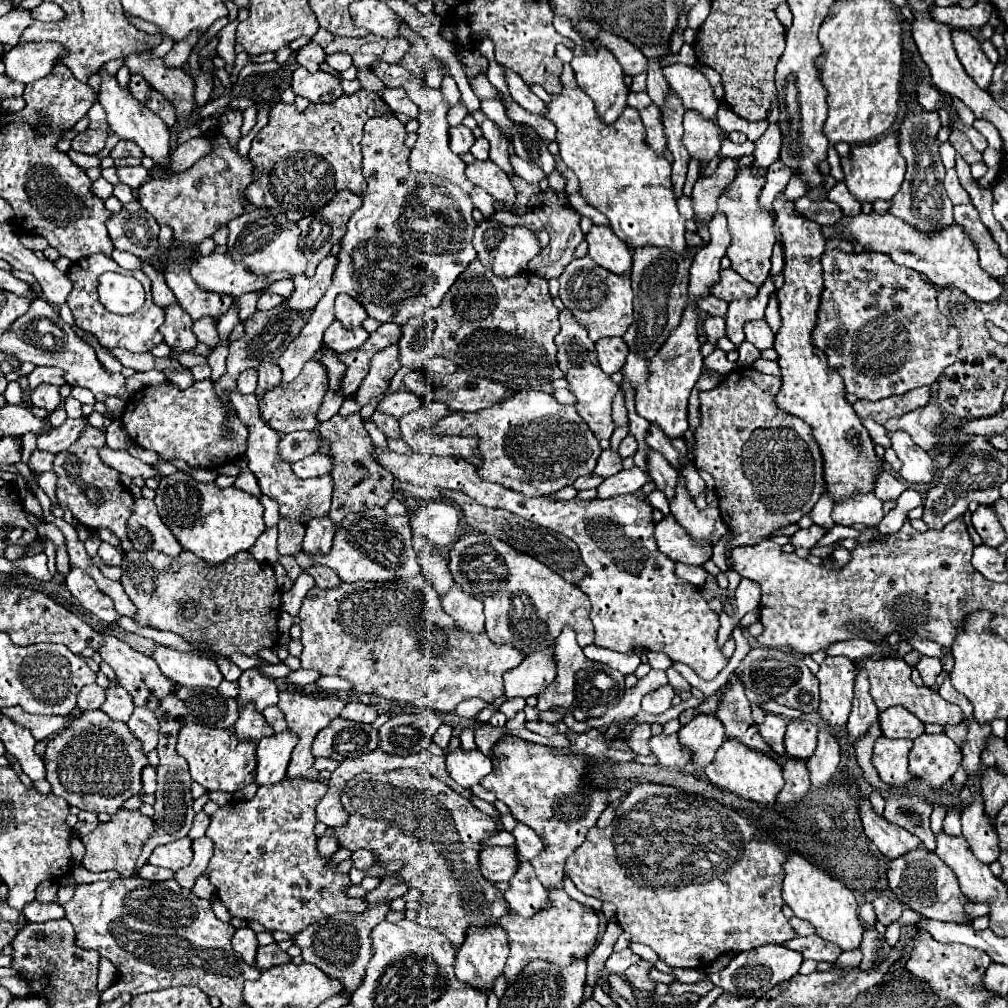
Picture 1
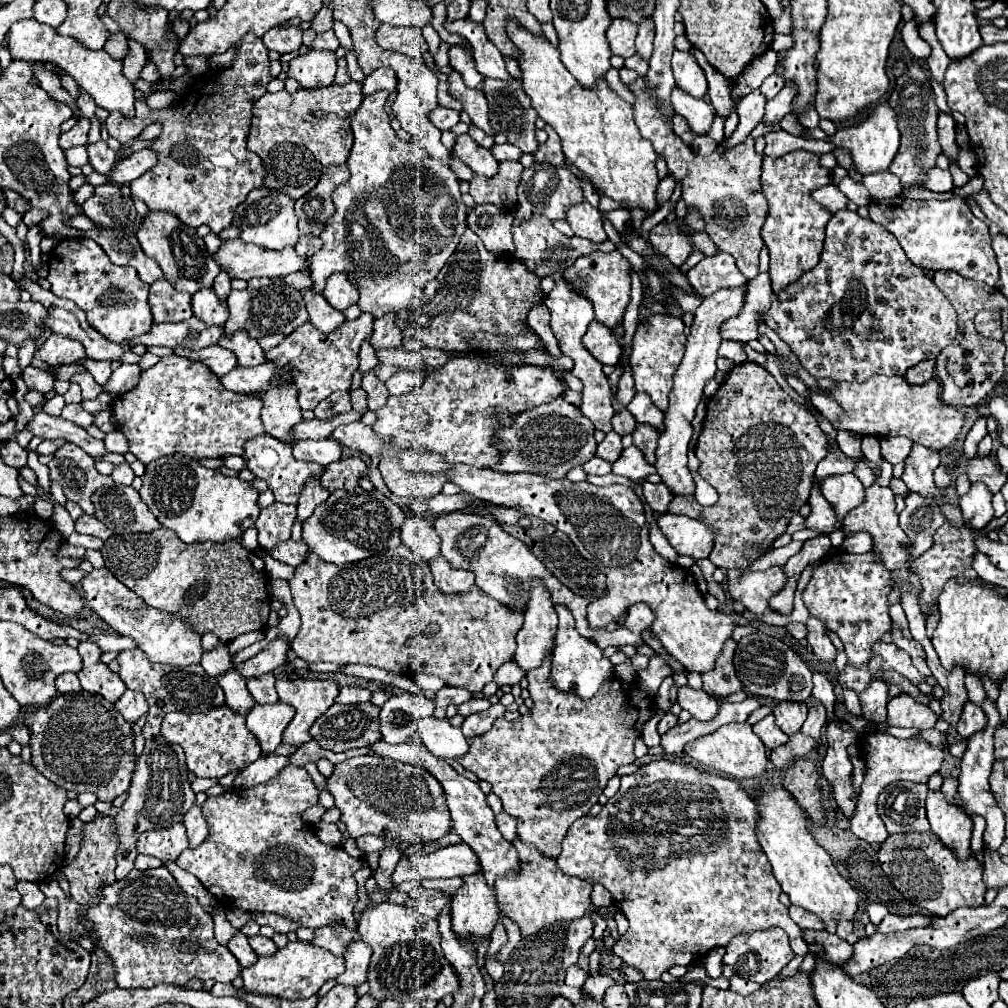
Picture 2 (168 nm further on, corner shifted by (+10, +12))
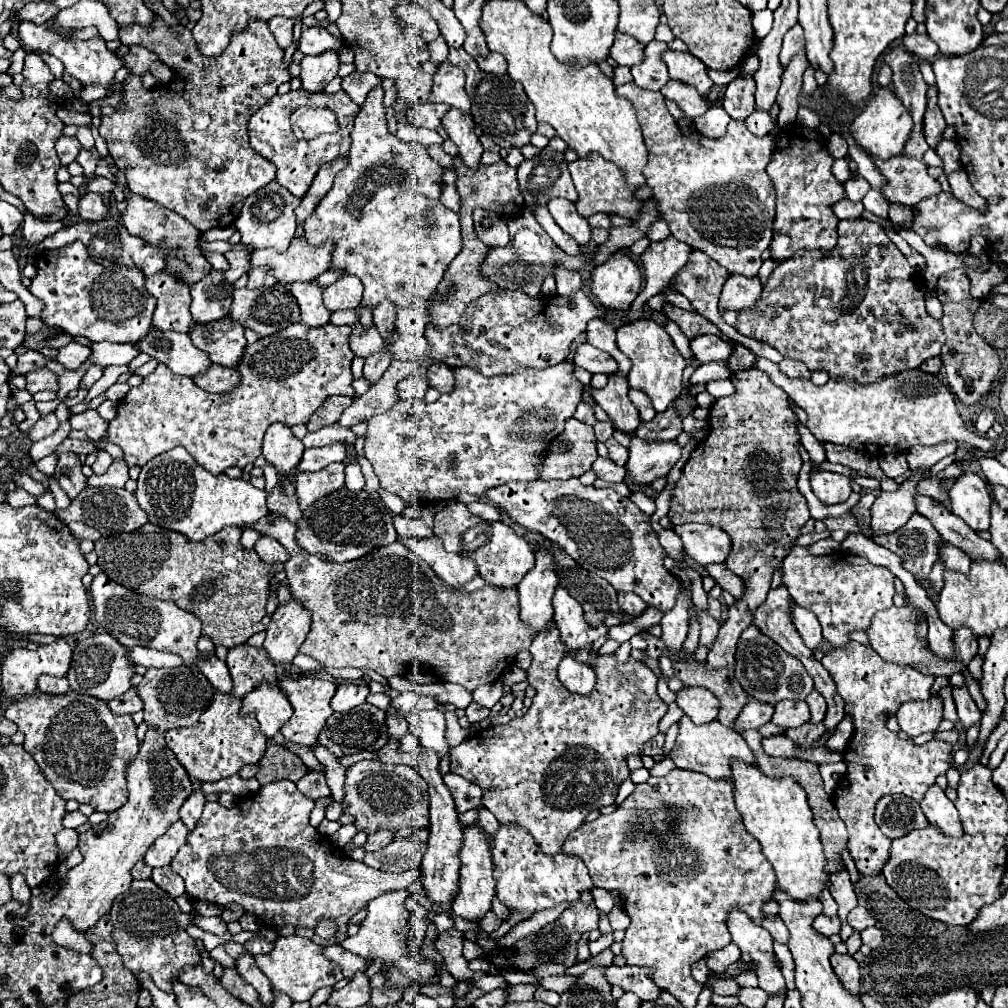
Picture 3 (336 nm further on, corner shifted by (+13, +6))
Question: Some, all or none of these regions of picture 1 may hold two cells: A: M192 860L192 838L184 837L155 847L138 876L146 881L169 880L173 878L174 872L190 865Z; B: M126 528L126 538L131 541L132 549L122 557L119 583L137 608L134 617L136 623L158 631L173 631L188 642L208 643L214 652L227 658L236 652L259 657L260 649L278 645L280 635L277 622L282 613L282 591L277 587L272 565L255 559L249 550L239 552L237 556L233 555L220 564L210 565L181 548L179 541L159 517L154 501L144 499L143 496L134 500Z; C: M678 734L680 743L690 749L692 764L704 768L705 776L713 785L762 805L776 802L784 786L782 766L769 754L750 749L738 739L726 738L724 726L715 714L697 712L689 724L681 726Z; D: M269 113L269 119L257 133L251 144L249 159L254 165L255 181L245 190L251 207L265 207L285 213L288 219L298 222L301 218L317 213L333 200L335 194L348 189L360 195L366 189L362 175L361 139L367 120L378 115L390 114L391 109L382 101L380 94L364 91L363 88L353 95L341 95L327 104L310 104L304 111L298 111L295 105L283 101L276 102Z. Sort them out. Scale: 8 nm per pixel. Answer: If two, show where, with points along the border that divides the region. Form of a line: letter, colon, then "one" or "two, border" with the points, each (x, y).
A: two, border (148, 863), (169, 868), (173, 872)
B: two, border (132, 548), (140, 551), (155, 549), (169, 555), (174, 555), (184, 550)
C: two, border (726, 738), (718, 746), (712, 758), (704, 767)
D: one

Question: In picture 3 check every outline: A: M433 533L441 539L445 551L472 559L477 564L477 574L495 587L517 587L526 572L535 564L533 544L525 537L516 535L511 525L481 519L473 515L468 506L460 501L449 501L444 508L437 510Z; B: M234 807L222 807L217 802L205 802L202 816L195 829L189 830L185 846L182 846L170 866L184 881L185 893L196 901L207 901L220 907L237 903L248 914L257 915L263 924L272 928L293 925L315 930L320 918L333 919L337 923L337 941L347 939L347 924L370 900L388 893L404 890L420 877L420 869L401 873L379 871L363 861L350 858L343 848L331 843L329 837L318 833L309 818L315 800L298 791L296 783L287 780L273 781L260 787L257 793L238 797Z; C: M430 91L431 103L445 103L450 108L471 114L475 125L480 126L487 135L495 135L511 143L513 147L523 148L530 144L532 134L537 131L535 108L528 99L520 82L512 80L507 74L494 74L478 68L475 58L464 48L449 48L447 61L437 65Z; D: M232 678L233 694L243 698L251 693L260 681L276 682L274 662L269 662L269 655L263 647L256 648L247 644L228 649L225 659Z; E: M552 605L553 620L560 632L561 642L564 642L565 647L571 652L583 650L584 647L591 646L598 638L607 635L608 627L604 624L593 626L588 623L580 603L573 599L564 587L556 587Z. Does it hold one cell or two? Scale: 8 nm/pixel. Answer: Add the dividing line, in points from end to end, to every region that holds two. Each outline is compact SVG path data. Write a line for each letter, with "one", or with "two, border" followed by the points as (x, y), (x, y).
A: one
B: one
C: two, border (447, 61), (459, 66), (464, 74), (464, 90), (470, 98), (470, 113)
D: one
E: one

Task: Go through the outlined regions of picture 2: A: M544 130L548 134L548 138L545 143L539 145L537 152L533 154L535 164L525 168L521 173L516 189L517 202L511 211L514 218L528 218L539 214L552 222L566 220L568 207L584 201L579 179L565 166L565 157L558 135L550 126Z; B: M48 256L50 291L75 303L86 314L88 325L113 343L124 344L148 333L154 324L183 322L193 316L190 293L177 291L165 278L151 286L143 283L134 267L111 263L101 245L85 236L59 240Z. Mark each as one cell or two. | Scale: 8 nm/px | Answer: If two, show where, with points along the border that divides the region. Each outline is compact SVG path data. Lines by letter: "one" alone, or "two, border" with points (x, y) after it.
A: two, border (535, 162), (546, 162), (554, 166), (564, 166)
B: two, border (150, 286), (147, 302), (154, 323)

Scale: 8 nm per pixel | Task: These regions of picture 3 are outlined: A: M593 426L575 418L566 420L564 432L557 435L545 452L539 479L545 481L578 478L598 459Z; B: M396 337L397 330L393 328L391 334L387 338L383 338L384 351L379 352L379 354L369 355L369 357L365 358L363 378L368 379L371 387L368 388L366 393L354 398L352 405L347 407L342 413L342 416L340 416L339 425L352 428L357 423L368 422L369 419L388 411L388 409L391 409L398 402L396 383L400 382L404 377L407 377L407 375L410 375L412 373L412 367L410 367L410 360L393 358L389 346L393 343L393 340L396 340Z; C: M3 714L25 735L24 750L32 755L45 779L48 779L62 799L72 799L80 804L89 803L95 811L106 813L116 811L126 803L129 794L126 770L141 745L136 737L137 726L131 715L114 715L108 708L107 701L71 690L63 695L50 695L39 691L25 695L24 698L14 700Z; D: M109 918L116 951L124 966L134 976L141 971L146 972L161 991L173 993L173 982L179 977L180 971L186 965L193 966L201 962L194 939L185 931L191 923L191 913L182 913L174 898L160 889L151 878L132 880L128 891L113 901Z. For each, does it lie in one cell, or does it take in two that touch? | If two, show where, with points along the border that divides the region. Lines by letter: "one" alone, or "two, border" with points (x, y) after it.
A: one
B: two, border (393, 358), (383, 373), (371, 384)
C: one
D: one

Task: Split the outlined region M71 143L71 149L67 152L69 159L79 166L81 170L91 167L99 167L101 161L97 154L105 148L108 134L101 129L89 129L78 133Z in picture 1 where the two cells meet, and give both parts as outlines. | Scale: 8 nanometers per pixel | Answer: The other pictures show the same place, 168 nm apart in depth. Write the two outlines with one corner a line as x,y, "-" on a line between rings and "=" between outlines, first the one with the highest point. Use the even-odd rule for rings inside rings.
89,129
78,133
71,143
73,152
87,154
89,156
97,155
105,148
108,134
101,129
=
70,149
70,151
67,152
67,156
69,156
69,159
71,159
75,165
79,166
81,170
88,170
91,169
91,167
99,167
101,164
97,155
89,156
87,154
73,152
73,149

